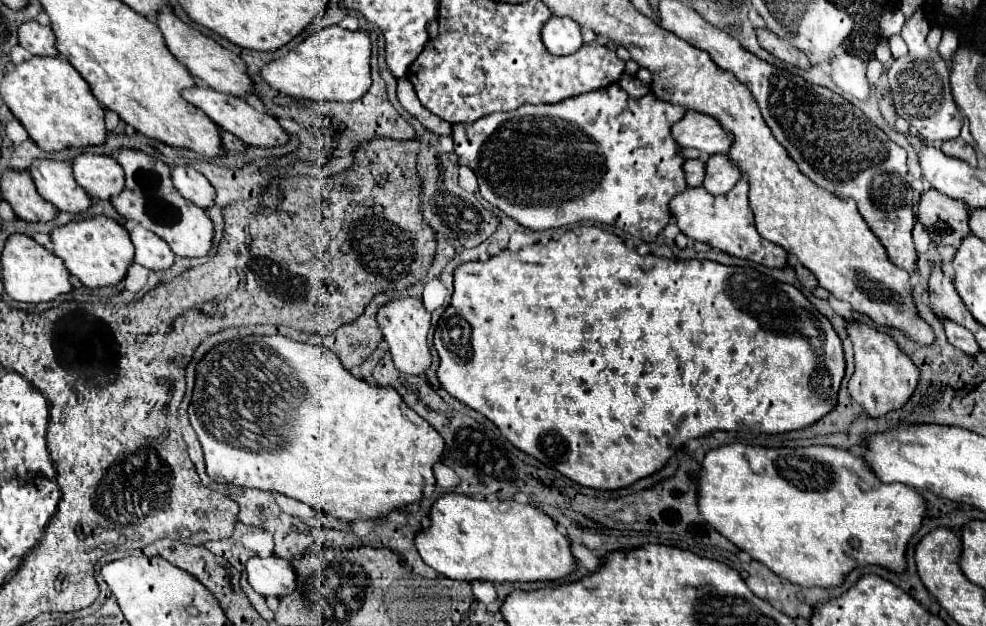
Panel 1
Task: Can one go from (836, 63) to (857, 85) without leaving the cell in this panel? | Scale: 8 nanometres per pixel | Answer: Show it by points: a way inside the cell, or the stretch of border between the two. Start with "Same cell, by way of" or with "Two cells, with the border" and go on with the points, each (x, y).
Same cell, by way of (848, 71)

